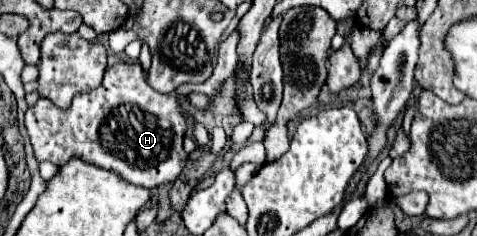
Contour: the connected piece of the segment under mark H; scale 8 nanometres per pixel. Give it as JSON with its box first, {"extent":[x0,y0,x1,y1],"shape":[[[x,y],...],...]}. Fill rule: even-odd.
{"extent":[25,29,241,189],"shape":[[[235,29],[219,45],[219,61],[215,65],[213,77],[201,85],[185,83],[169,95],[161,95],[149,87],[147,75],[139,61],[119,61],[105,71],[103,83],[97,89],[89,93],[77,93],[71,101],[71,107],[67,109],[61,109],[53,101],[41,97],[25,111],[25,127],[35,159],[51,161],[53,165],[61,167],[69,159],[79,157],[95,167],[117,173],[127,183],[135,183],[145,189],[155,189],[163,183],[175,181],[187,161],[187,153],[183,151],[185,111],[179,107],[175,95],[189,95],[191,91],[213,95],[225,79],[233,77],[239,39],[241,33]]]}

